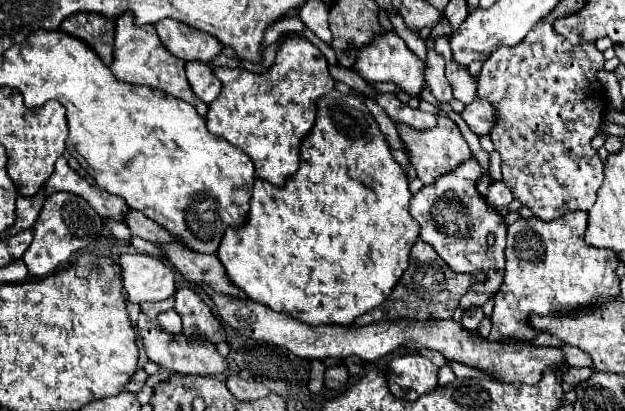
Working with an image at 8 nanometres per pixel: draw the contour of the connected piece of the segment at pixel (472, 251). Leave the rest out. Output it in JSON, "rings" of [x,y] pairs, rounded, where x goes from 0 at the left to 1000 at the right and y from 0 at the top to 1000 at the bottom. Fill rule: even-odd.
{"rings":[[[763,384],[744,389],[738,404],[731,404],[725,418],[699,433],[690,453],[677,453],[667,472],[658,482],[654,516],[670,540],[674,564],[670,579],[696,603],[696,613],[728,657],[744,667],[763,667],[773,662],[779,672],[776,686],[757,686],[754,701],[738,725],[734,745],[741,754],[754,745],[770,745],[782,720],[789,720],[802,686],[805,686],[805,657],[808,657],[808,564],[811,550],[802,540],[802,526],[795,511],[789,511],[773,477],[763,467],[760,448],[770,433],[773,409],[763,394]],[[789,569],[792,589],[782,599],[779,574]]]}

